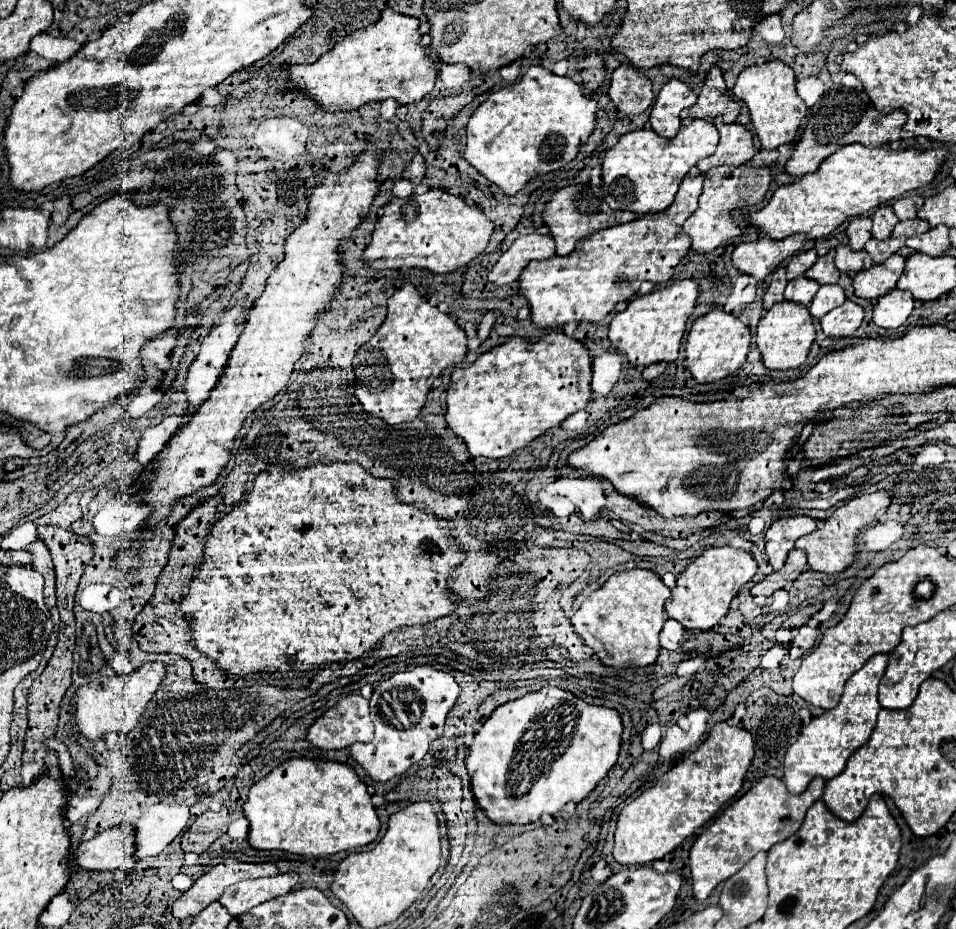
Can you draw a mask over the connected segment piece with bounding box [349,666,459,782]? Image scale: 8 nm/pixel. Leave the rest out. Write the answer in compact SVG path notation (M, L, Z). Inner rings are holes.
M417 666L409 672L399 672L393 674L389 680L377 684L377 688L373 690L371 696L371 720L375 724L375 738L367 744L353 744L351 756L363 766L363 770L377 782L387 782L393 776L401 776L403 772L407 772L413 764L417 764L429 750L431 742L441 736L443 732L443 724L445 724L445 716L447 712L453 708L453 704L457 702L459 696L459 686L453 680L451 674L435 670L431 666Z

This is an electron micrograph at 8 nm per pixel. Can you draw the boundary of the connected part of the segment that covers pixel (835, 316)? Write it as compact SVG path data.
M845 300L843 306L837 306L821 318L823 334L829 338L847 338L863 322L863 308L851 300Z

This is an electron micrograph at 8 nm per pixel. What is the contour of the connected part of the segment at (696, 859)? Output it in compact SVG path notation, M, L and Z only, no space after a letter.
M765 776L747 794L743 794L729 808L725 808L723 814L719 814L719 818L715 818L713 824L705 828L705 832L695 840L691 848L689 866L693 874L695 898L705 900L717 884L739 872L757 852L769 850L777 842L797 832L797 828L801 828L805 820L805 812L809 810L809 806L813 806L821 798L823 788L825 780L815 778L803 794L793 796L787 792L783 780L775 776Z

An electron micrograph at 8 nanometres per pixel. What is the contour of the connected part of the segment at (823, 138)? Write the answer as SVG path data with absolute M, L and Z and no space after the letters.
M831 88L829 94L823 94L823 98L807 112L805 118L805 128L801 138L797 140L787 164L785 164L785 172L791 176L805 176L811 172L817 172L819 164L831 156L833 152L837 152L839 148L847 146L847 144L863 144L867 148L877 148L889 142L895 142L901 138L901 128L905 124L905 114L895 110L893 114L883 116L881 112L875 110L875 106L871 104L869 96L863 90L851 90L851 88Z

